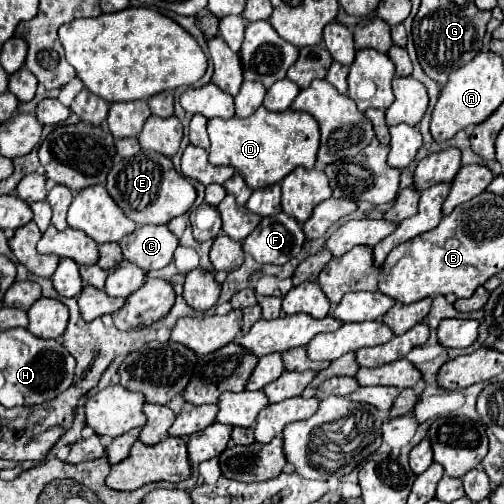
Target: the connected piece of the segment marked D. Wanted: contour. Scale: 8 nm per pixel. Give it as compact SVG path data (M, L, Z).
M260 106L248 118L232 116L228 120L220 120L220 118L210 120L208 136L212 142L210 164L234 166L244 176L246 184L252 190L280 182L288 172L292 172L298 166L312 168L320 144L318 122L310 114L296 110L272 112L264 106Z

